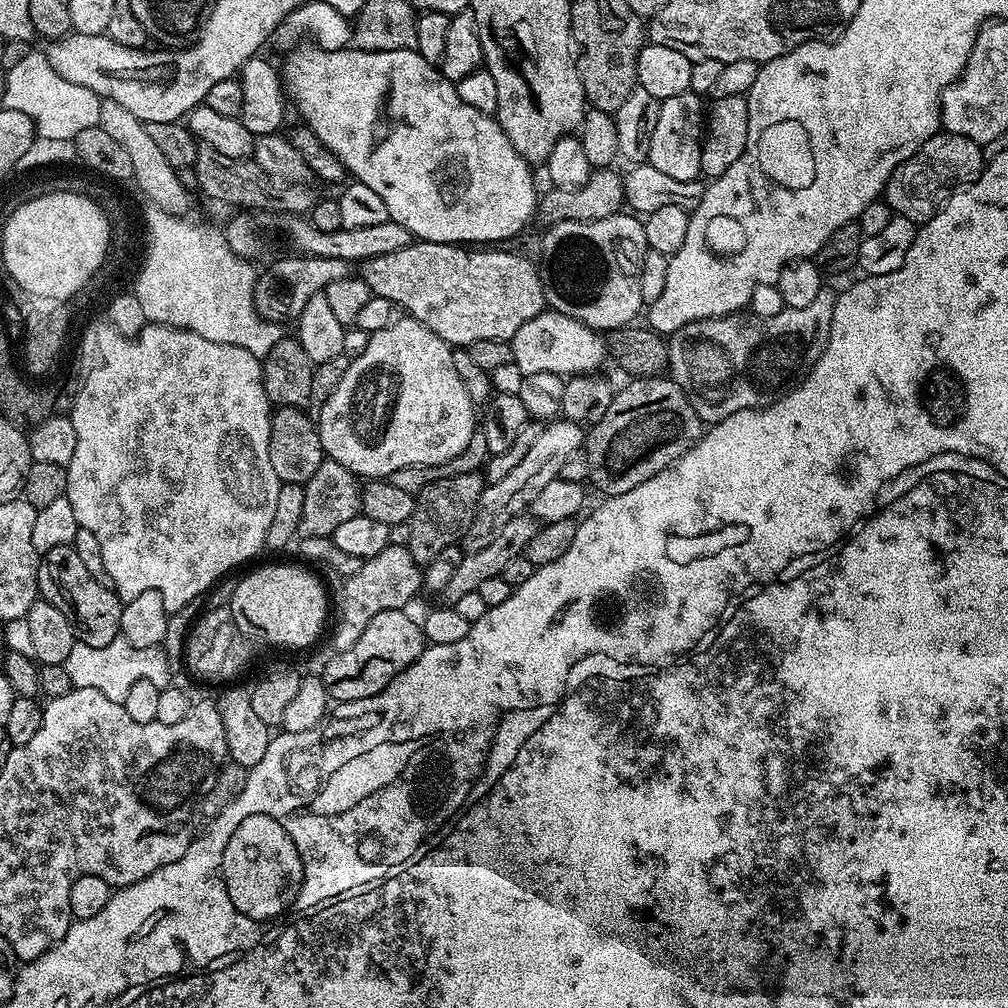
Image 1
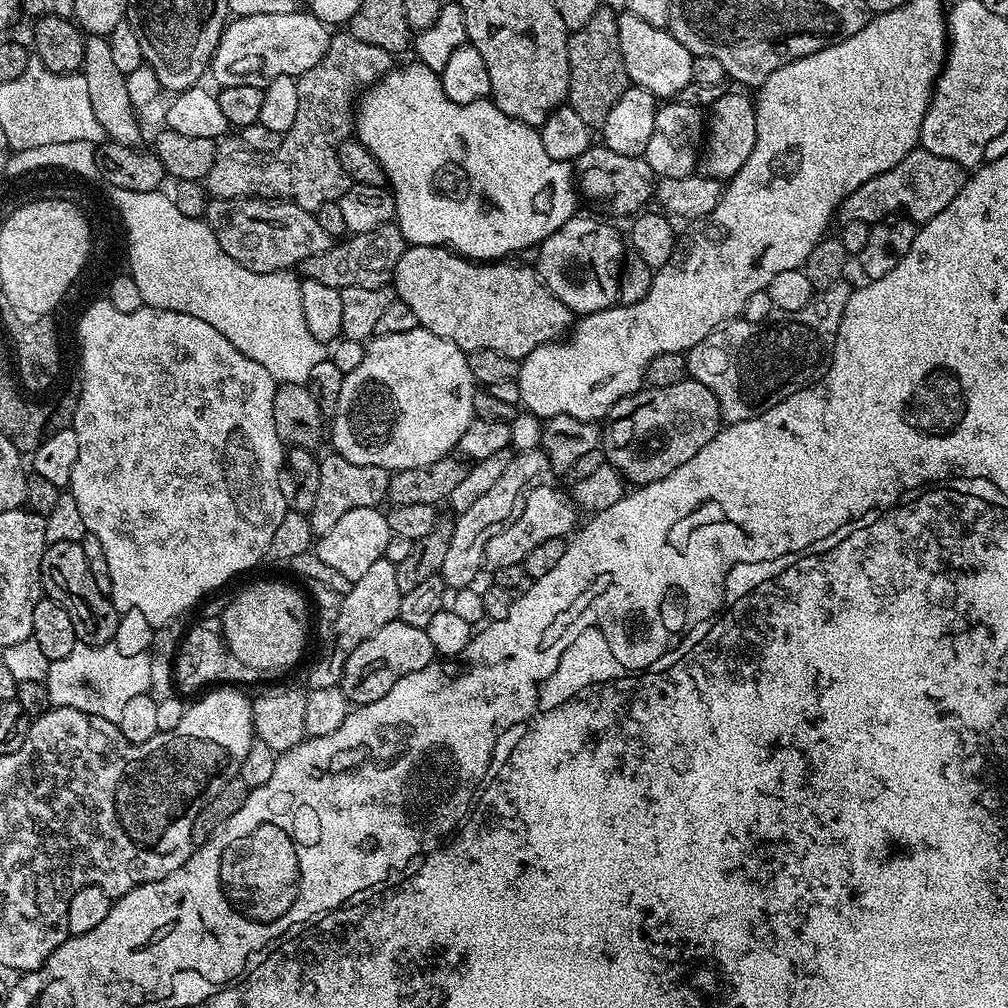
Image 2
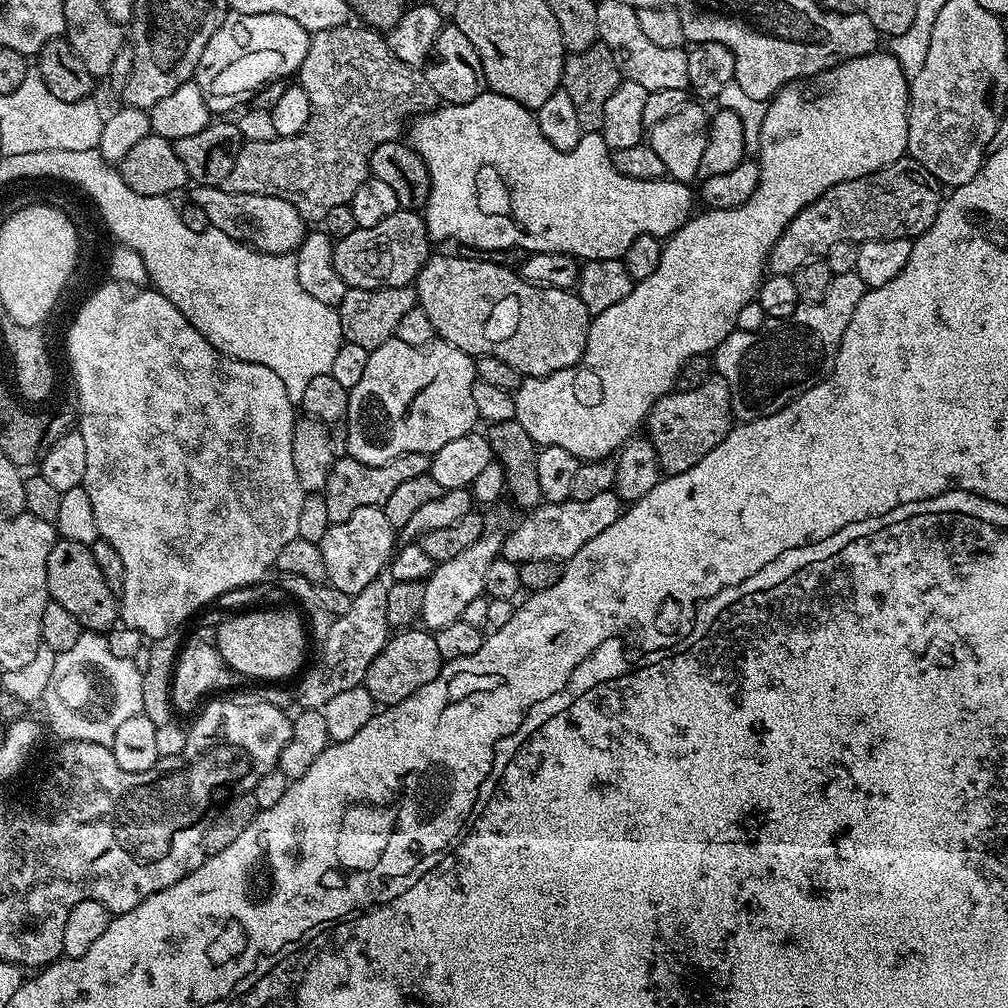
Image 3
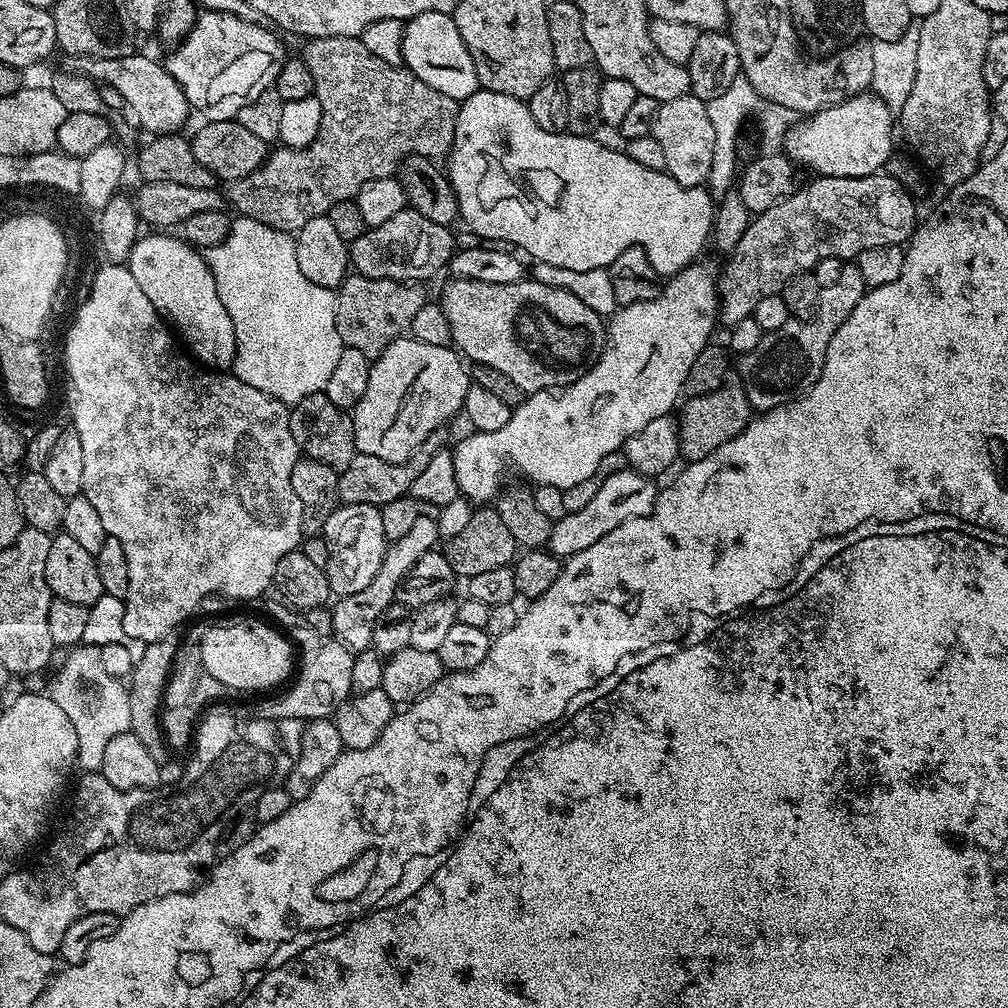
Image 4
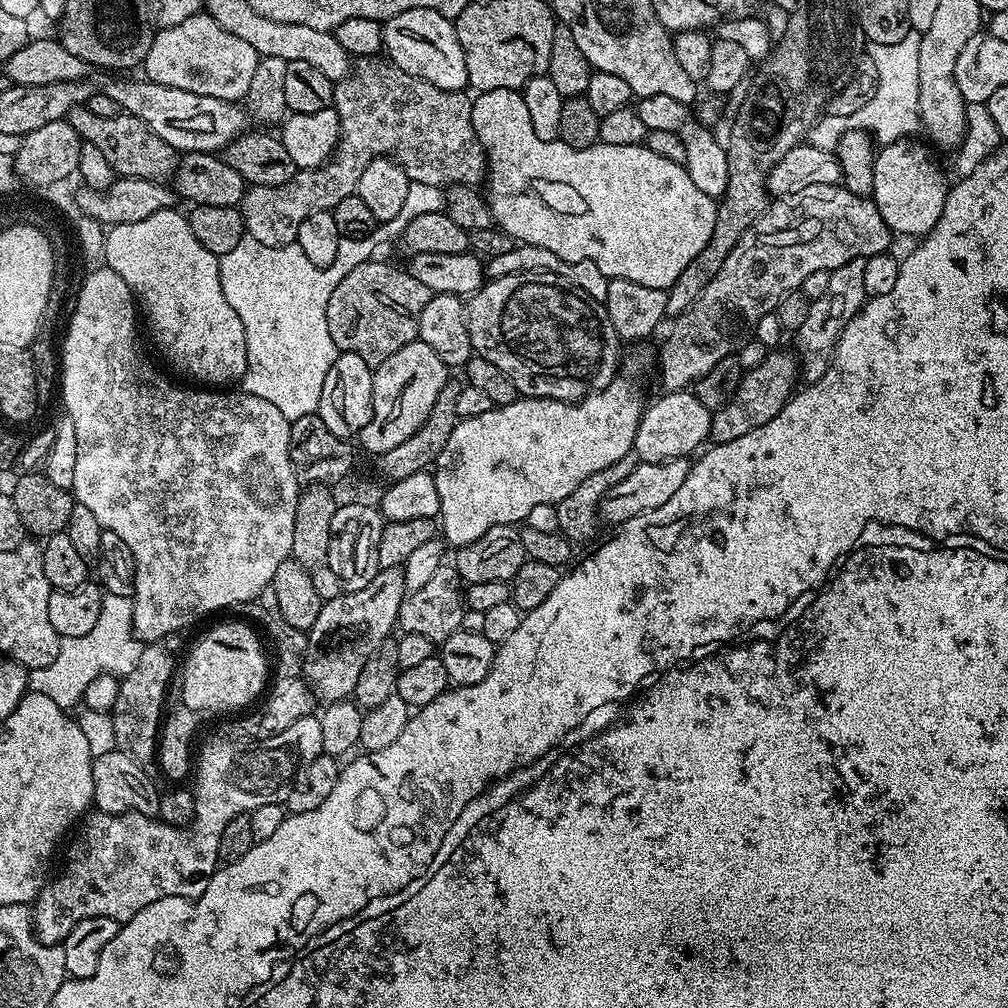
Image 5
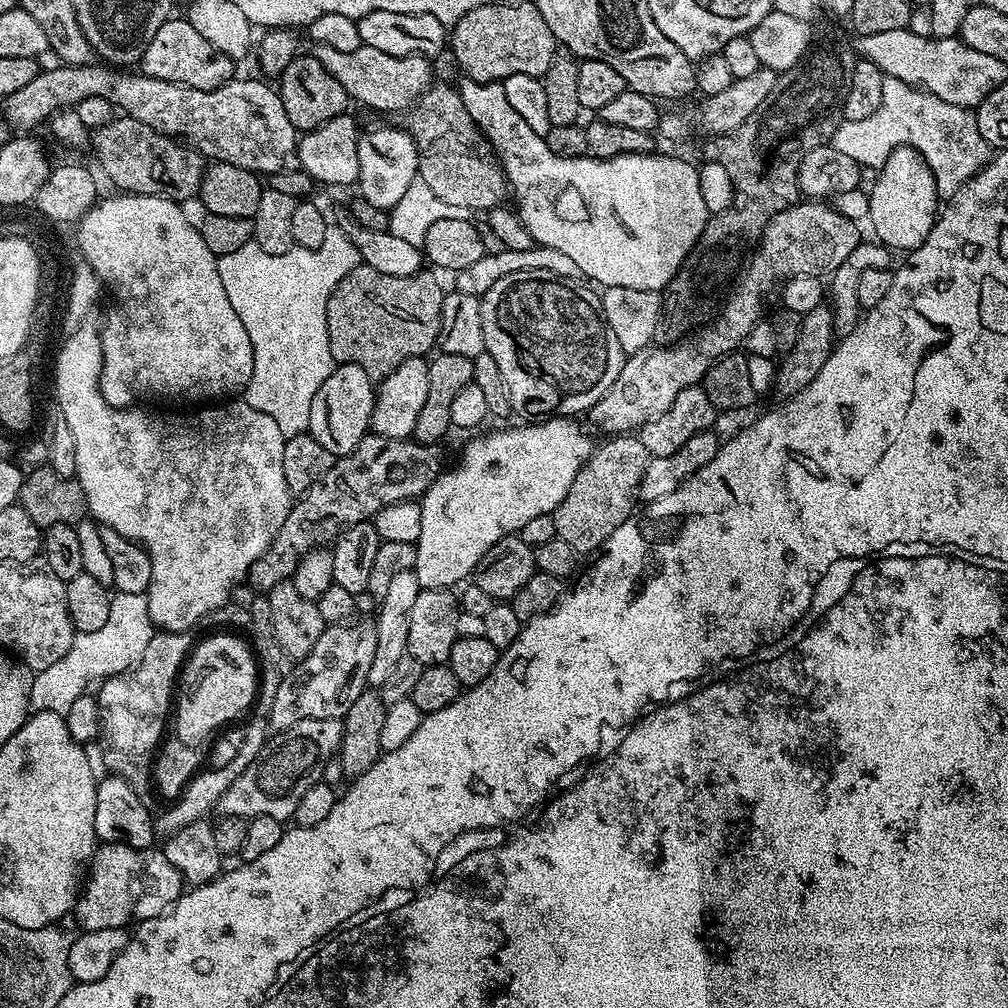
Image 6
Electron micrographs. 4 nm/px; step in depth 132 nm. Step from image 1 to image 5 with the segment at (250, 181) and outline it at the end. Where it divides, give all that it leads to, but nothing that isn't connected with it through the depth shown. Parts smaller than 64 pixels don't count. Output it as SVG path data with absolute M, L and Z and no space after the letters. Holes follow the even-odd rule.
M360 58L355 61L355 71L344 77L332 89L332 98L338 118L340 119L340 141L336 147L334 157L327 164L320 168L305 168L297 170L288 182L276 186L260 186L251 185L245 191L244 200L238 207L242 218L244 219L244 230L247 235L252 236L258 242L262 242L262 246L274 246L281 248L287 244L296 243L296 235L298 234L298 226L302 222L306 222L306 218L310 218L310 214L315 212L331 212L334 206L338 206L338 202L342 202L342 198L353 195L358 186L358 178L362 178L362 170L366 170L366 166L370 166L370 162L375 156L387 156L396 161L406 170L409 181L426 182L426 186L438 186L444 188L454 184L466 184L476 186L485 179L486 176L486 157L484 148L478 142L478 134L474 134L474 122L472 121L472 100L465 95L464 92L451 92L450 90L438 90L438 86L434 86L430 82L426 82L422 78L414 78L414 74L406 74L406 70L396 67L395 64L384 58Z

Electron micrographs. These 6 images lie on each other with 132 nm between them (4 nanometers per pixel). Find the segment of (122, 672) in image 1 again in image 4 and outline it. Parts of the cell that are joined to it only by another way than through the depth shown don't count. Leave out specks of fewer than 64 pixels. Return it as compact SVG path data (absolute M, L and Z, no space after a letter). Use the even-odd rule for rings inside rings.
M79 645L67 656L54 678L50 697L73 723L74 734L78 734L76 764L84 767L85 773L99 772L102 754L110 738L118 738L118 734L132 727L128 689L119 677L109 675L103 669L101 654L95 645Z

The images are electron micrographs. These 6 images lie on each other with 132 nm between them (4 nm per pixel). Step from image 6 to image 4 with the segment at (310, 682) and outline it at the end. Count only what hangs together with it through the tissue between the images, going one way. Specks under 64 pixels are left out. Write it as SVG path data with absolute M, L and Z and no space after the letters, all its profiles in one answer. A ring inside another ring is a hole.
M427 516L418 518L417 524L404 537L391 541L384 555L382 566L378 566L378 574L374 574L374 582L370 582L370 586L358 590L358 594L342 596L335 601L336 608L331 609L332 630L335 639L352 649L353 653L372 647L374 626L380 621L384 611L395 601L396 591L402 578L406 578L406 574L410 574L414 562L418 562L418 558L422 558L422 554L433 551L441 540L437 521L433 517Z

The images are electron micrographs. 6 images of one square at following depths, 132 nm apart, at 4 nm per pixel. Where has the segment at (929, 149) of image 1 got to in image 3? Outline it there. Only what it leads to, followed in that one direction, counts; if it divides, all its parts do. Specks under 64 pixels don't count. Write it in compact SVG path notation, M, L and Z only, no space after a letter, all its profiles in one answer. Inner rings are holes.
M901 158L885 168L869 171L867 176L830 186L813 204L808 204L784 227L784 233L768 253L766 268L774 276L792 276L808 261L823 257L836 242L863 242L890 238L915 238L931 226L940 213L941 185L917 160Z

